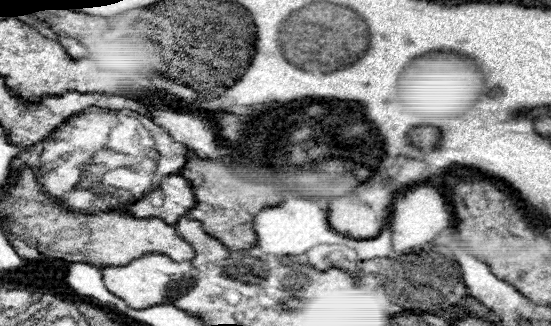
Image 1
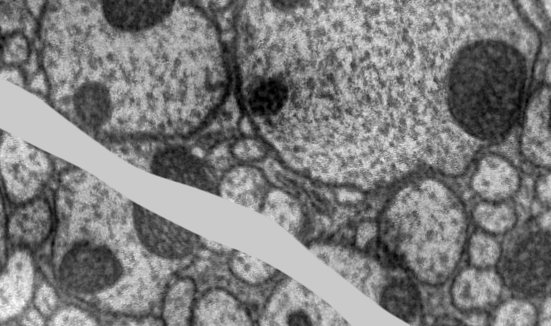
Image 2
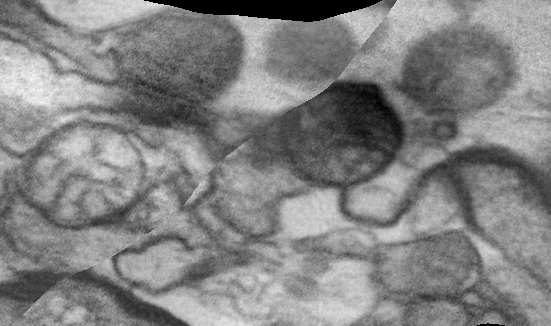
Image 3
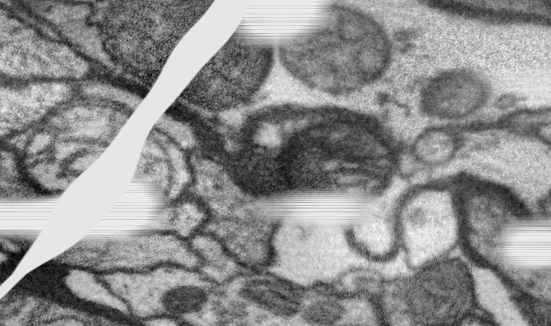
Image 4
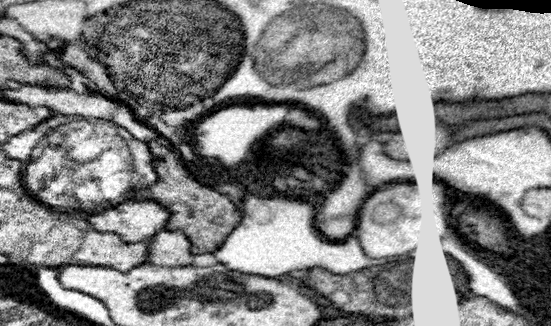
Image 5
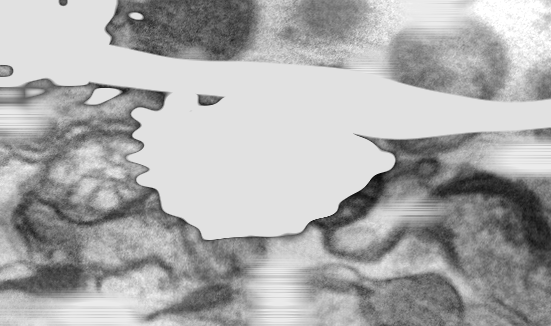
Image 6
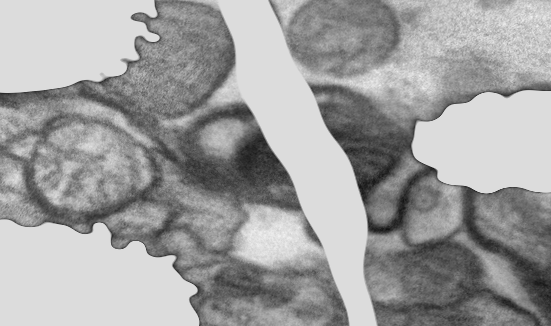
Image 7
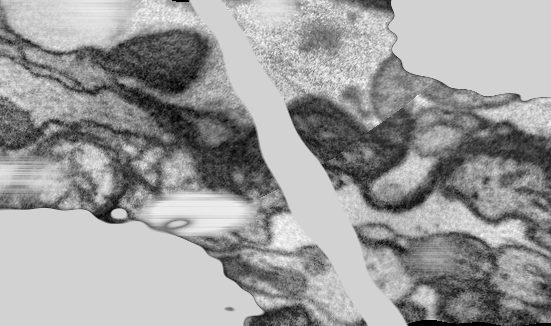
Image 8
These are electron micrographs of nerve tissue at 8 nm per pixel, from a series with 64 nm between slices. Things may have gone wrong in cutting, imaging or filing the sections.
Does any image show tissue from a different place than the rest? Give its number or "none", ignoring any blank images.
2

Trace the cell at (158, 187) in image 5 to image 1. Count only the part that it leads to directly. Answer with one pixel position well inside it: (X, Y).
(226, 206)

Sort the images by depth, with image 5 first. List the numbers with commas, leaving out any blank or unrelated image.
5, 7, 4, 1, 3, 6, 8

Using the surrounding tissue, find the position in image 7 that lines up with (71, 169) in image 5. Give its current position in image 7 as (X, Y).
(76, 170)

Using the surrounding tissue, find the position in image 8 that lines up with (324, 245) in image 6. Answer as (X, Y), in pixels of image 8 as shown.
(360, 200)

